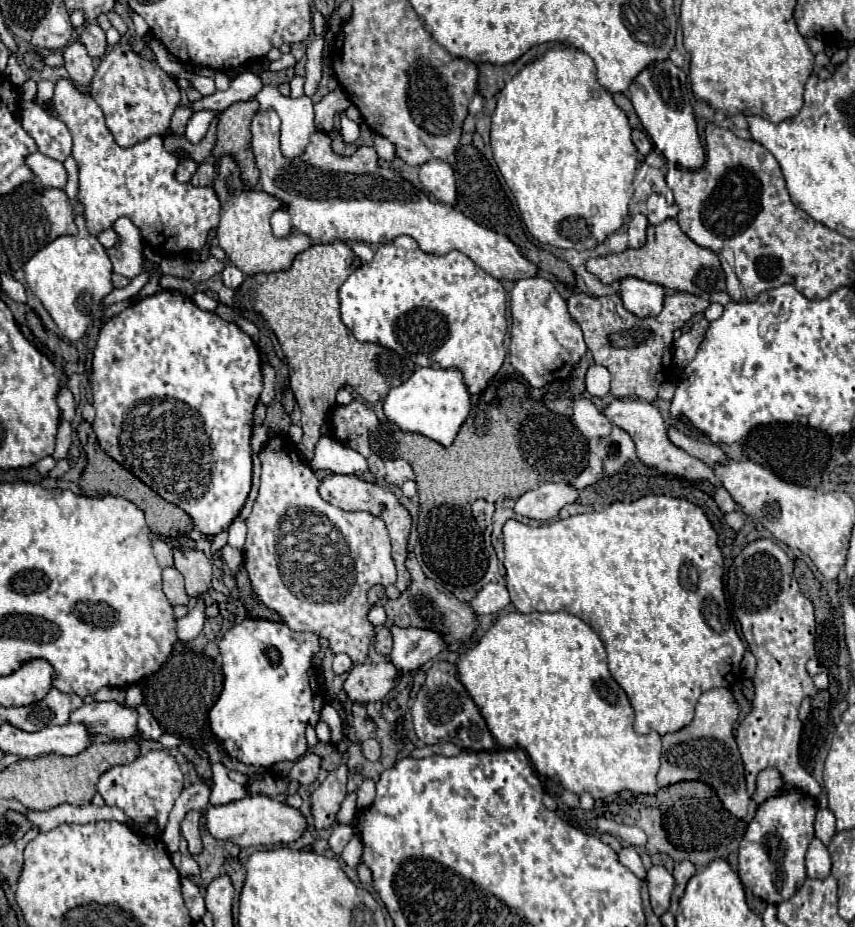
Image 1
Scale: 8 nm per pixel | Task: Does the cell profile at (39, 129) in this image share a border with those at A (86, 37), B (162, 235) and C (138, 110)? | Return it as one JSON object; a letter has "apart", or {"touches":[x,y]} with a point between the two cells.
{"A":"apart","B":{"touches":[68,131]},"C":"apart"}

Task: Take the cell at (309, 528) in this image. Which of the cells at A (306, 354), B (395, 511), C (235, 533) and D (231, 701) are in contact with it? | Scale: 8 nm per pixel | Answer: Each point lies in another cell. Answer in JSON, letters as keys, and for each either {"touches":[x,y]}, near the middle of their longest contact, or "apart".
{"A":{"touches":[299,455]},"B":{"touches":[372,515]},"C":{"touches":[245,534]},"D":{"touches":[301,630]}}

